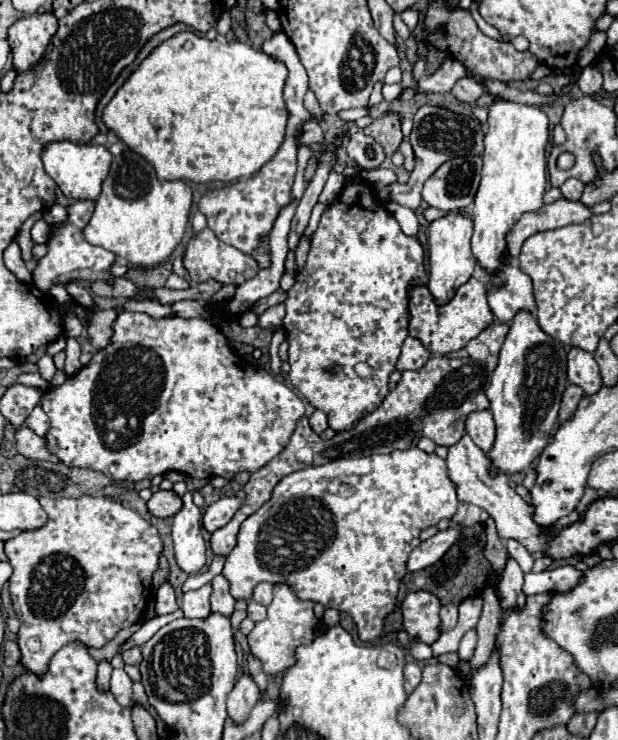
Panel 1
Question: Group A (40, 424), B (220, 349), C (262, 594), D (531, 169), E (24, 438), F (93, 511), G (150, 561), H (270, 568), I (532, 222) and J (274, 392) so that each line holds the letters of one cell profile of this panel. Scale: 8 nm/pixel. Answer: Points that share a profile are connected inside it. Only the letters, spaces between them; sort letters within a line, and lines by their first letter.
A
B J
C
D
E
F G
H
I

